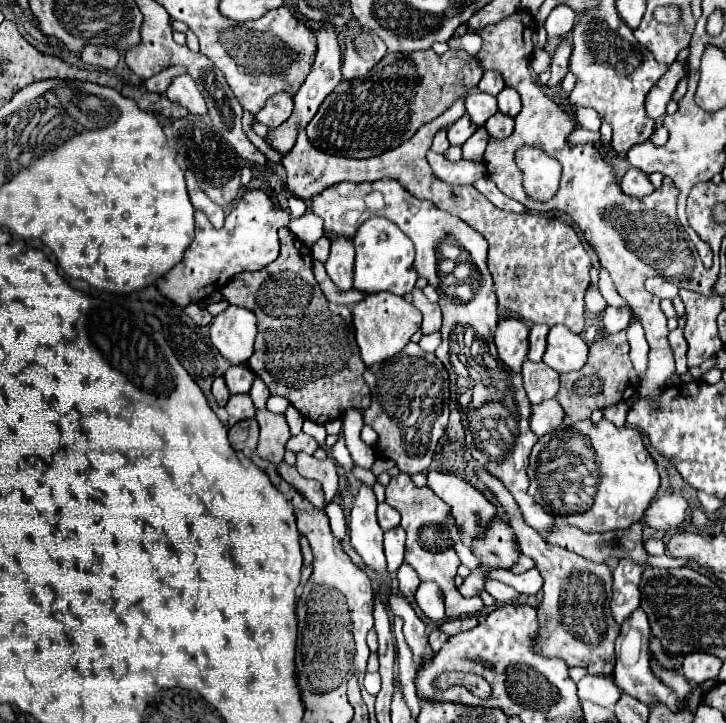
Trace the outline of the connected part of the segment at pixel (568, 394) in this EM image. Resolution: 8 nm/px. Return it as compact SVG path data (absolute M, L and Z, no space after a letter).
M626 330L614 336L598 338L590 346L590 356L586 366L578 372L568 372L560 376L558 402L566 412L566 426L574 426L578 420L590 418L594 410L604 410L606 406L616 402L626 402L636 394L640 378L630 362L628 352L630 352L630 346L626 340Z

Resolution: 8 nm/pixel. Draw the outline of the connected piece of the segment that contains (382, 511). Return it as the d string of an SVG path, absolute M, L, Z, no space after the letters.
M380 504L378 506L378 522L380 522L382 530L396 528L396 526L400 526L400 514L390 504Z

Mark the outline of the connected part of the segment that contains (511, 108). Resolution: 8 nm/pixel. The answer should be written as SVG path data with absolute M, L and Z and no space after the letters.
M504 88L502 94L496 96L498 98L498 108L502 114L508 114L508 116L518 116L520 112L520 96L514 88Z

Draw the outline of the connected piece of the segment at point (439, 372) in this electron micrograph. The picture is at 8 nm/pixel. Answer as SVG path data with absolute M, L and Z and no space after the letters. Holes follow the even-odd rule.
M408 344L400 354L378 364L378 374L376 364L364 372L364 380L372 390L372 404L362 410L362 418L364 424L378 432L376 452L382 458L394 460L396 466L410 476L430 466L436 444L448 426L450 386L446 376L448 372L442 362L434 354L420 350L418 344ZM416 402L424 402L424 406L414 406Z

